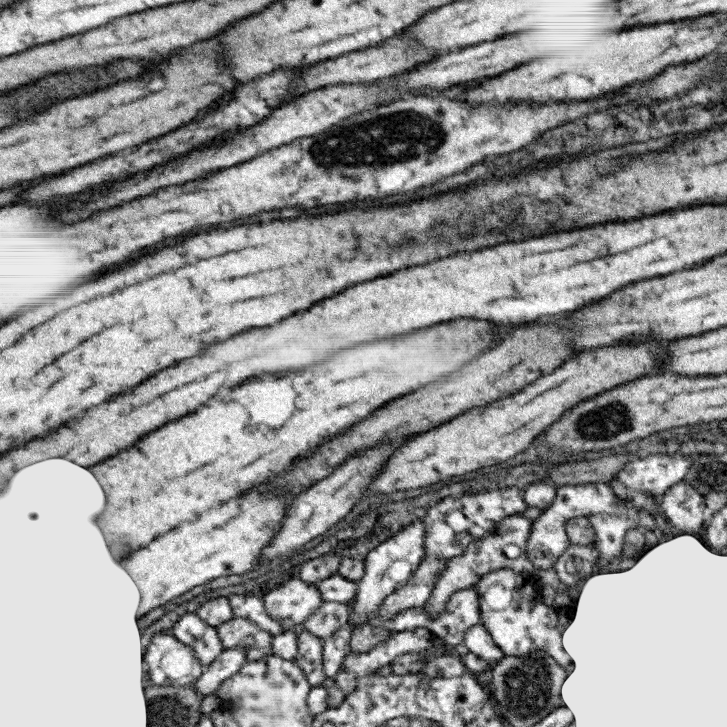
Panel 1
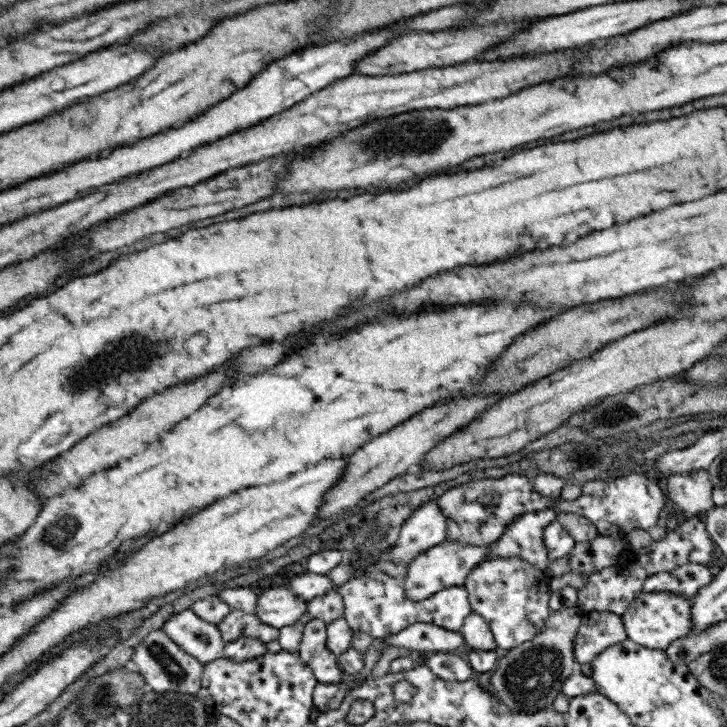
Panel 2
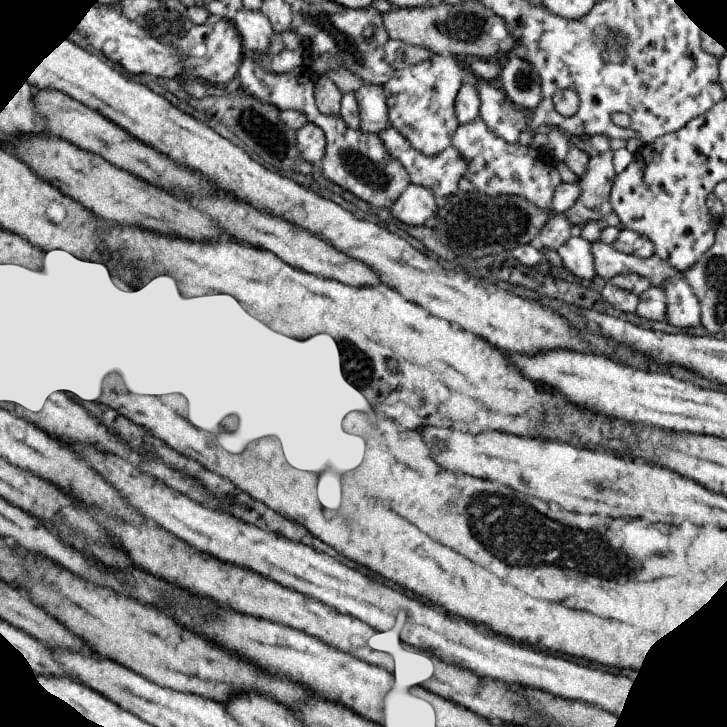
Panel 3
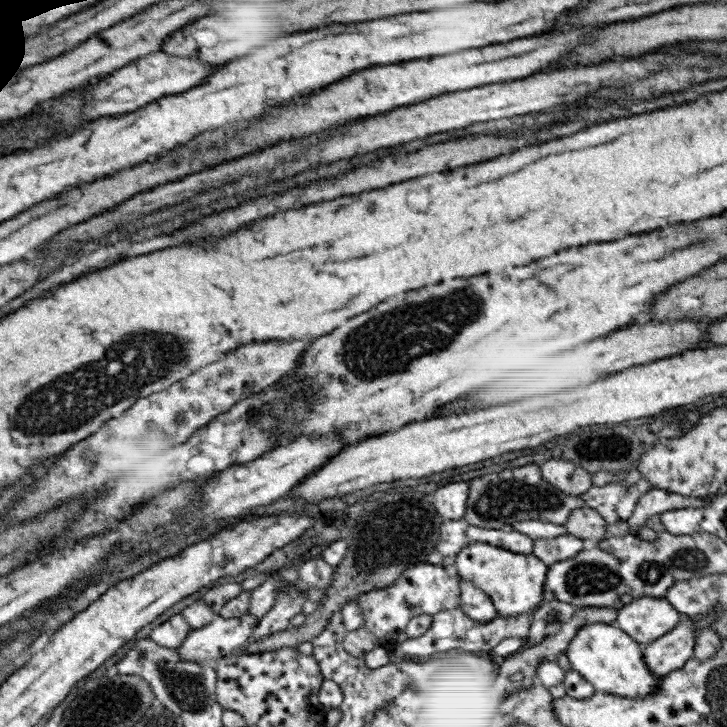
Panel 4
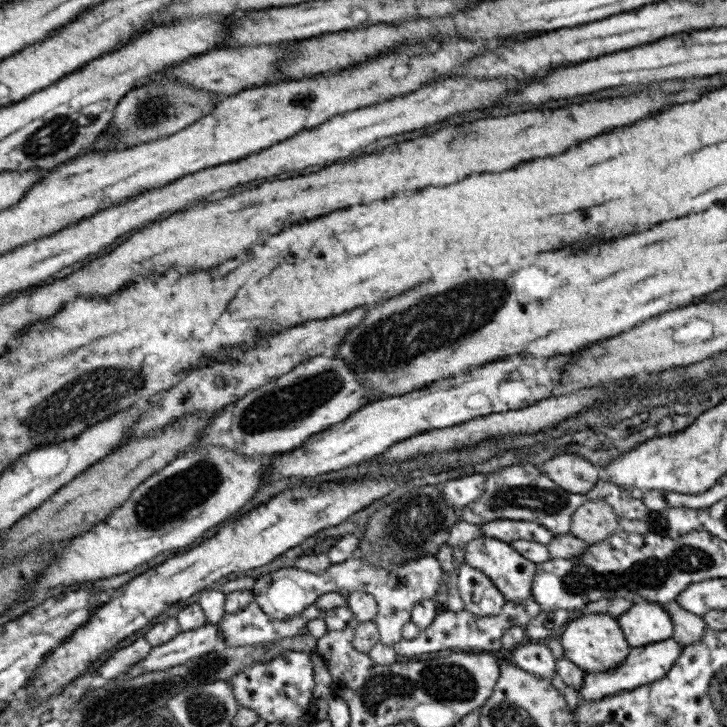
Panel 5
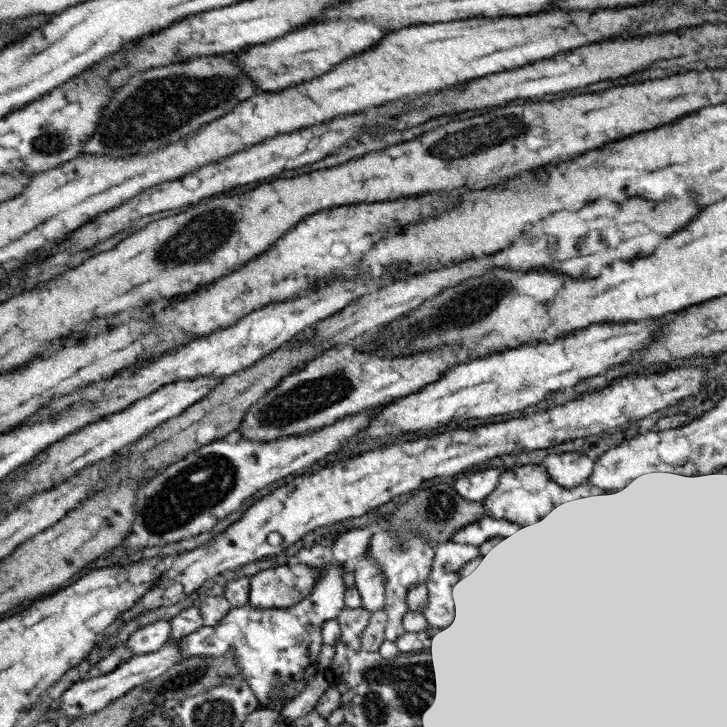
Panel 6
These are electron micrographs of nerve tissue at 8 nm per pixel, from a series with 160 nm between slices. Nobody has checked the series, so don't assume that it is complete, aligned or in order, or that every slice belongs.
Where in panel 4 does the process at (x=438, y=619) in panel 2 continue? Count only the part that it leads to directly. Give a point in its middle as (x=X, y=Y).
(x=425, y=589)

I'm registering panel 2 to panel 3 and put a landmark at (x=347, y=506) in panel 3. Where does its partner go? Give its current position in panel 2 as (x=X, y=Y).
(x=273, y=252)

